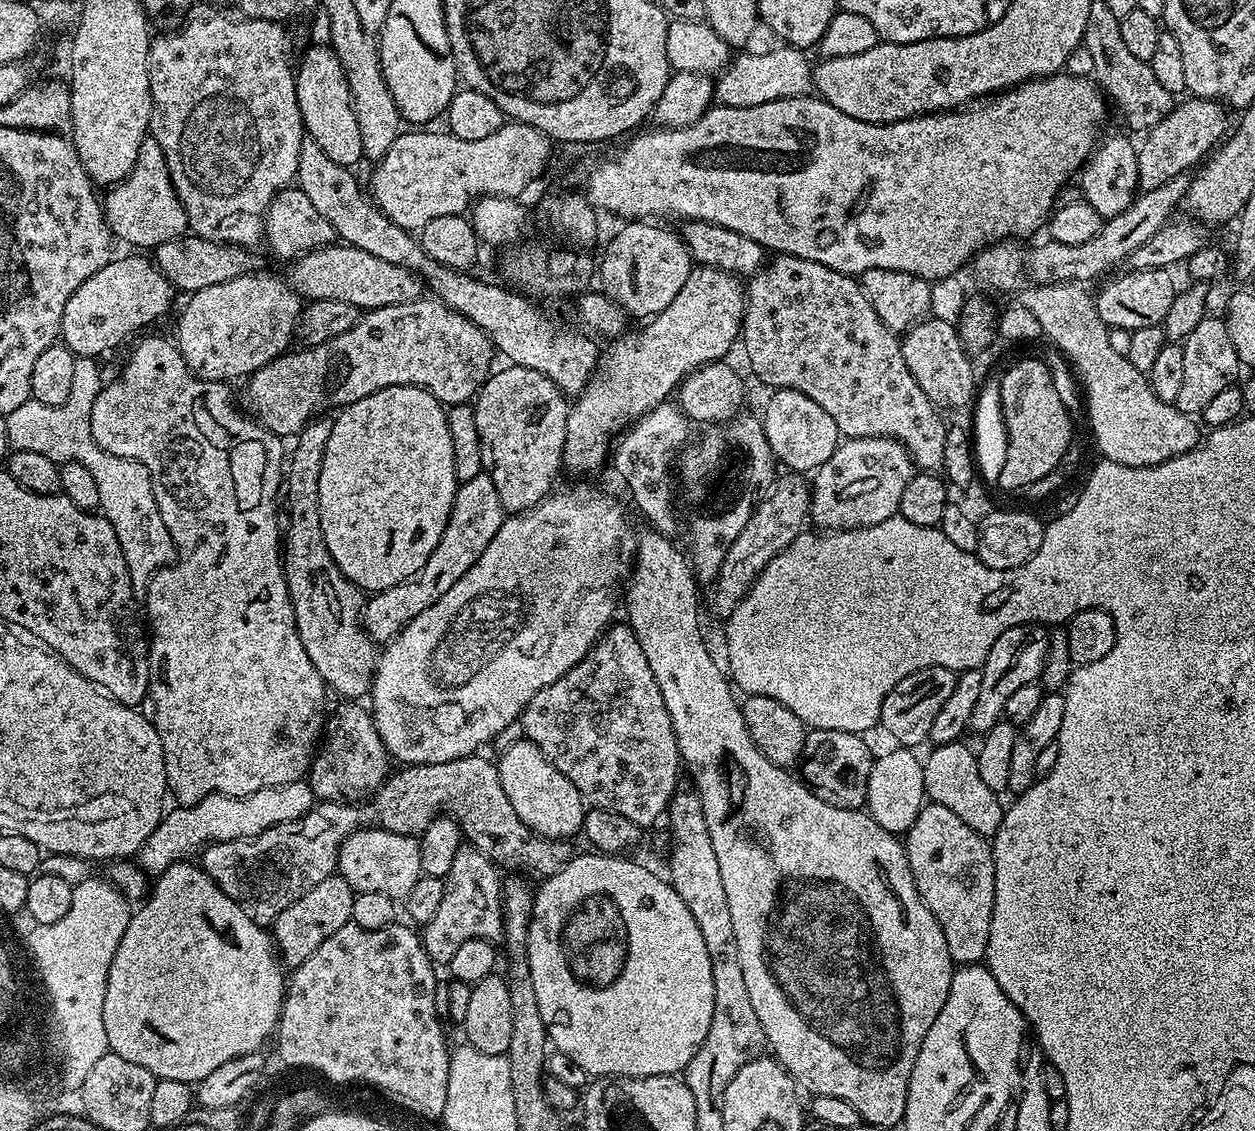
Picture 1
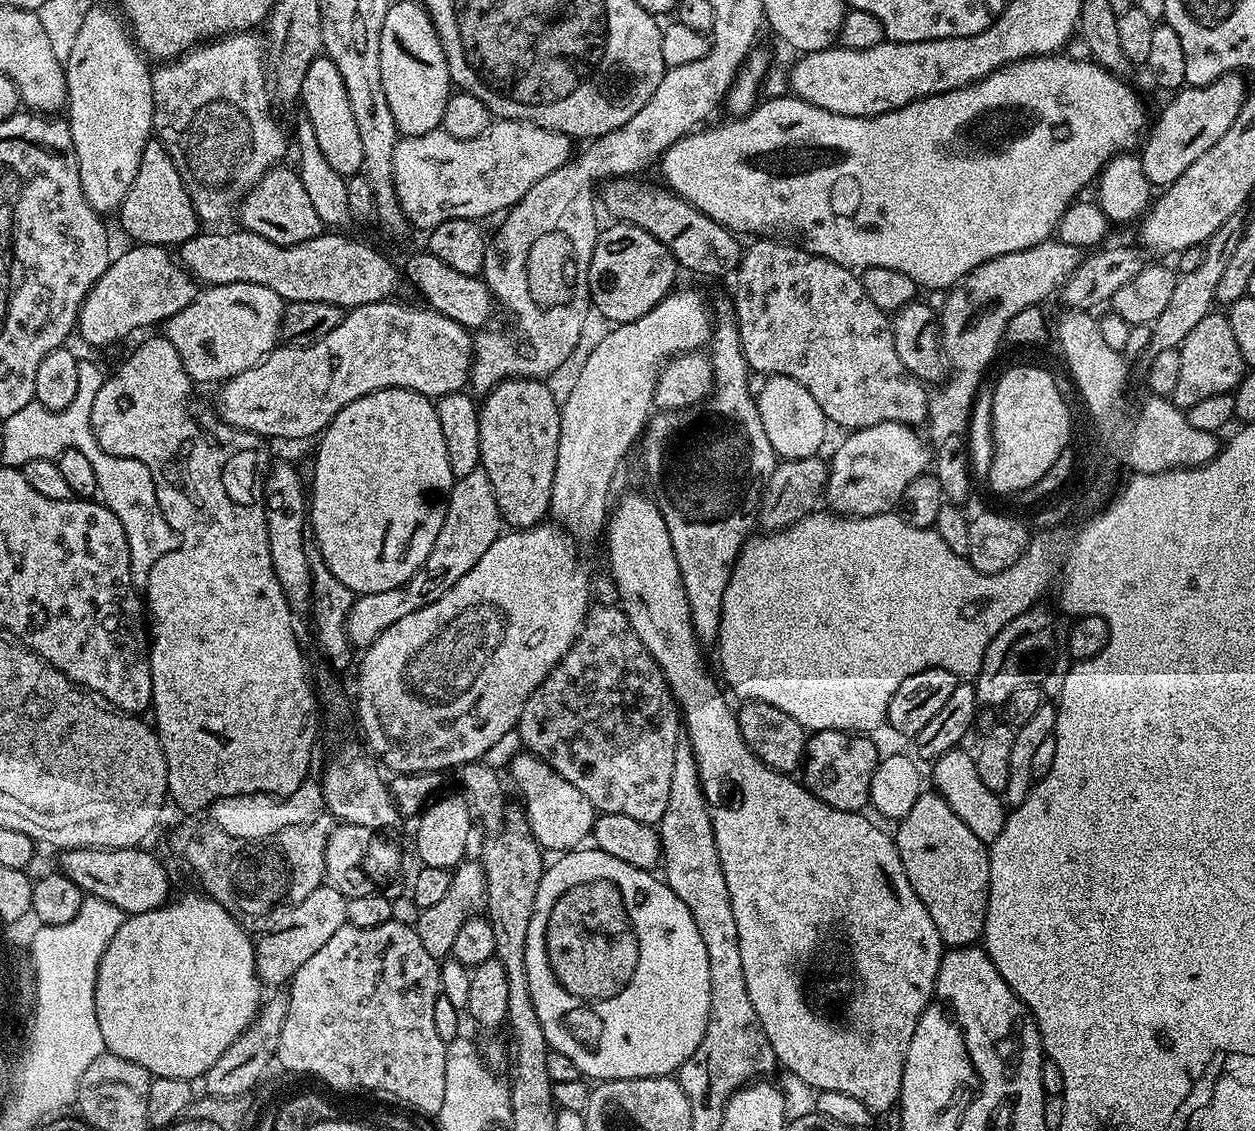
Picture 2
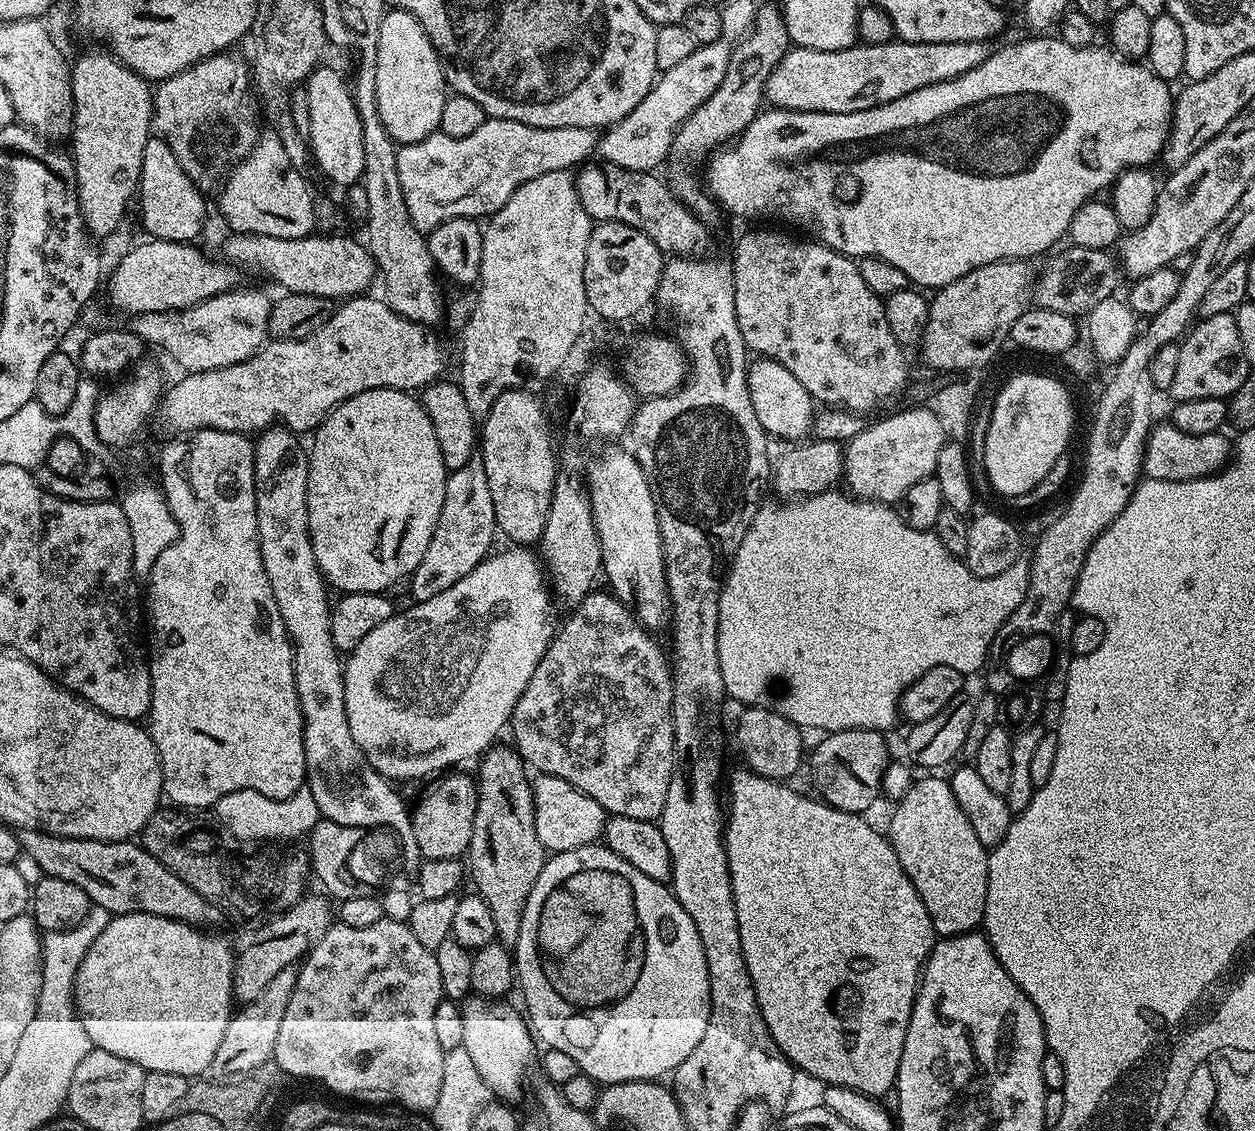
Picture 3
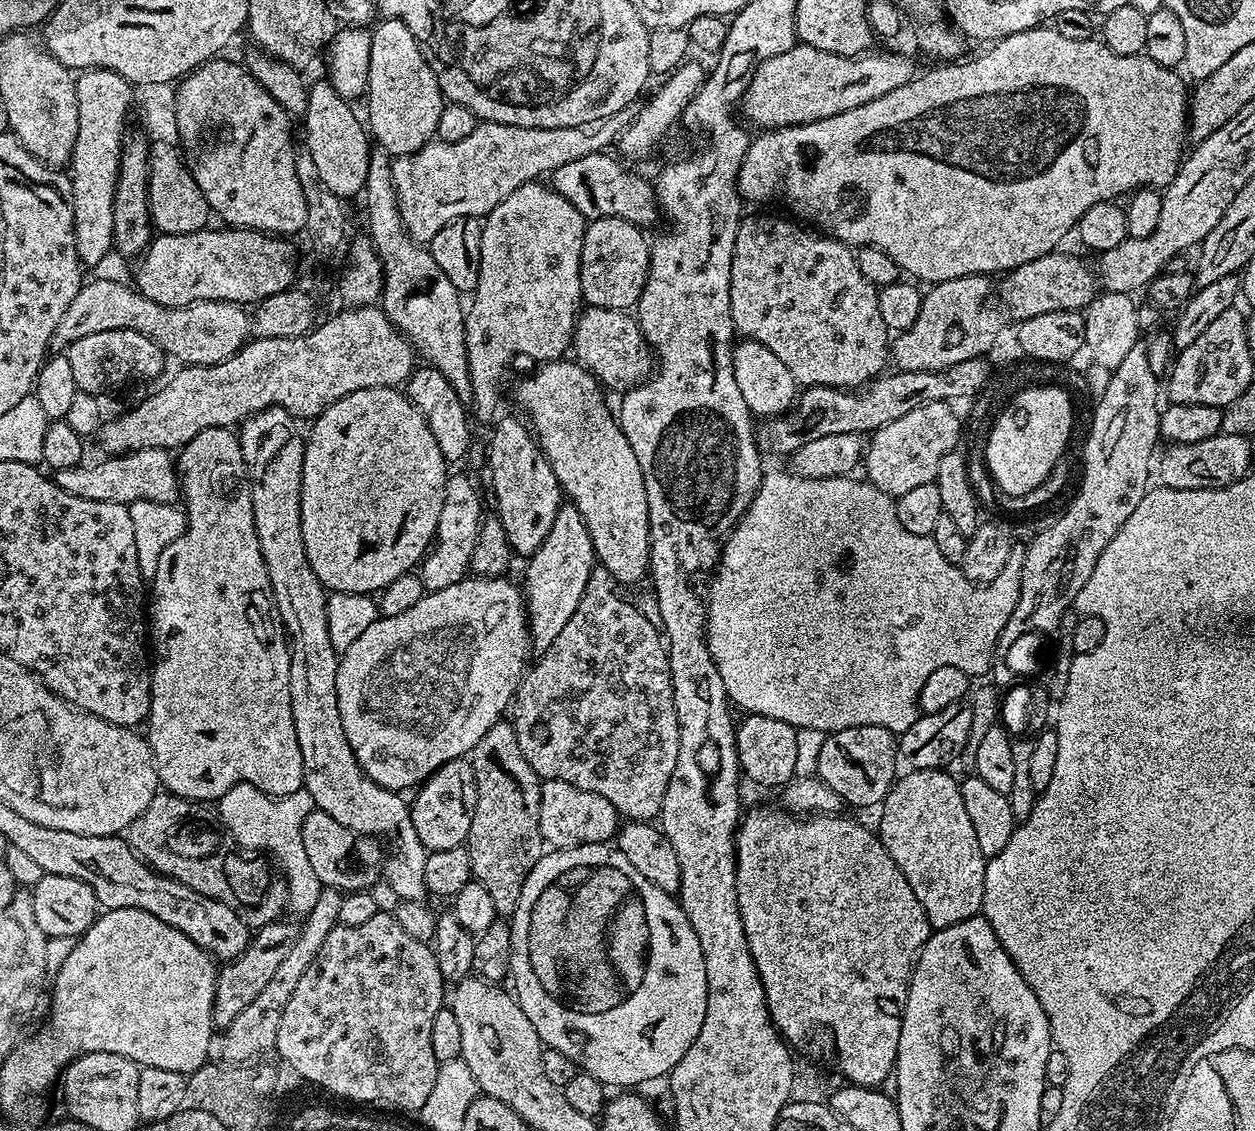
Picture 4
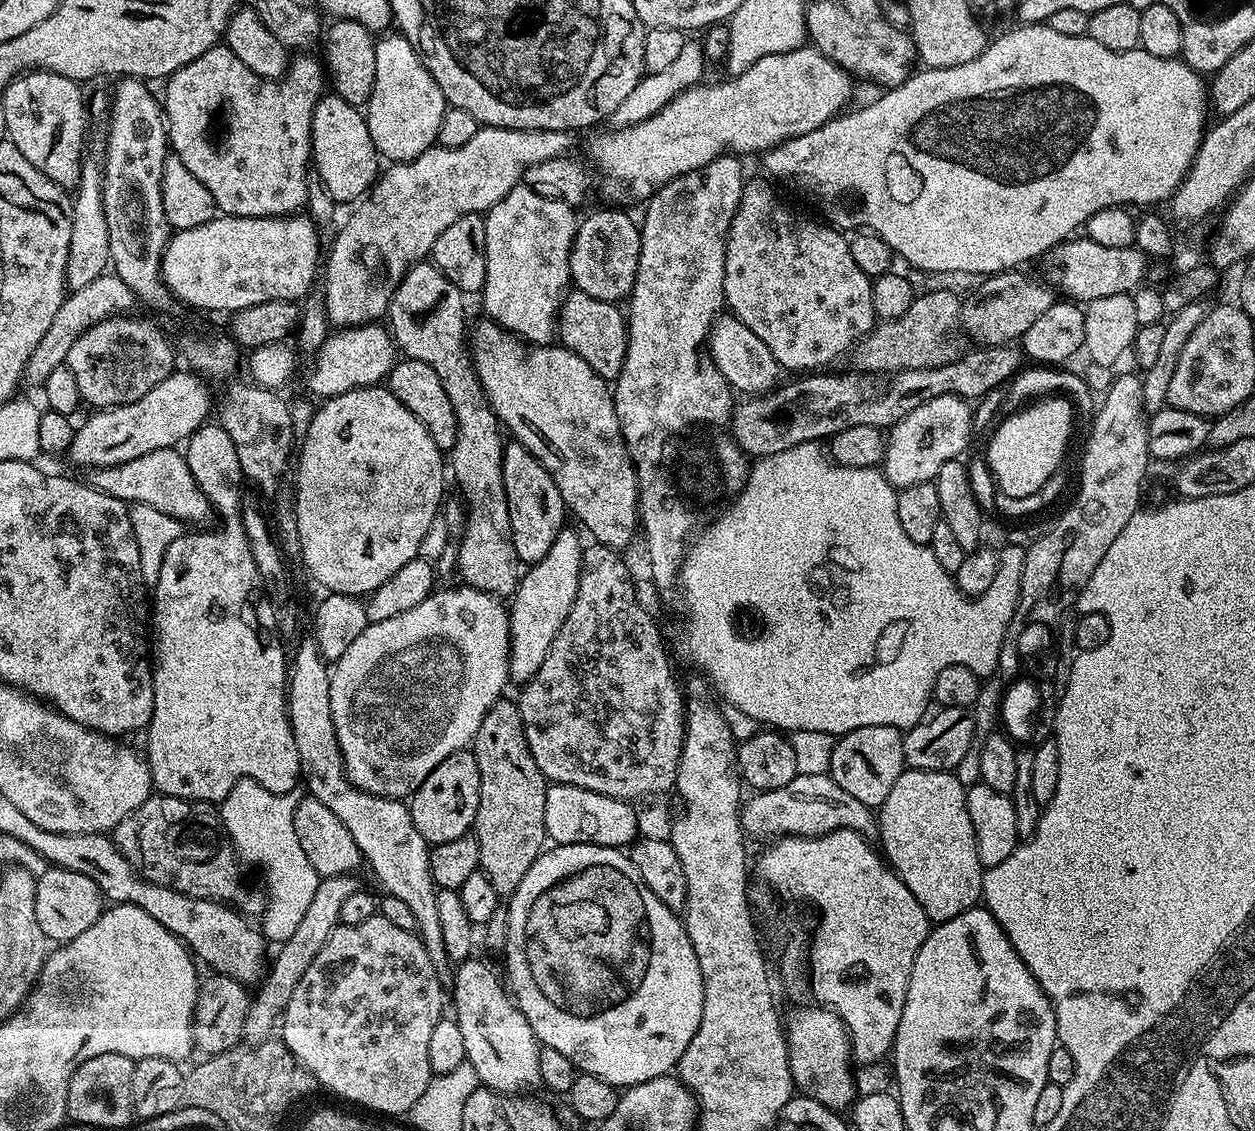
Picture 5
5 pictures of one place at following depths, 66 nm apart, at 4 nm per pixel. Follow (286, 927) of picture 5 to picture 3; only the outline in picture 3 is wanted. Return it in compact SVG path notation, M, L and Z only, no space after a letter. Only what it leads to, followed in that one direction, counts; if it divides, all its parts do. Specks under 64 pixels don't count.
M307 786L300 787L293 796L286 800L277 800L275 804L268 804L271 799L269 796L260 800L261 796L262 793L253 788L243 788L226 794L214 805L215 811L220 811L220 816L224 819L223 827L241 842L288 842L284 840L292 840L300 835L303 837L311 832L317 820L321 819L320 808L312 797L312 789Z

